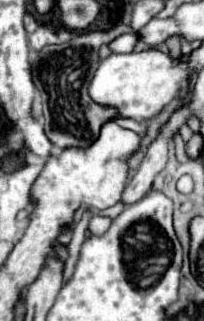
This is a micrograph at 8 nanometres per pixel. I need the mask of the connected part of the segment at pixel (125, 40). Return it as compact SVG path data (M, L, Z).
M124 33L124 35L120 35L120 37L116 37L108 47L112 49L112 51L132 51L134 49L134 45L136 45L136 33Z

